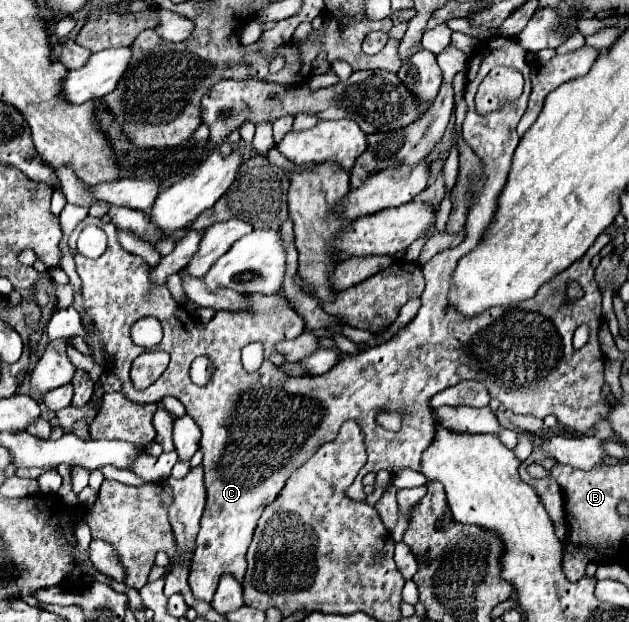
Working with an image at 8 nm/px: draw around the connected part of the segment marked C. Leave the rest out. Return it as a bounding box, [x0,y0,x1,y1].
[70,37,612,601]

